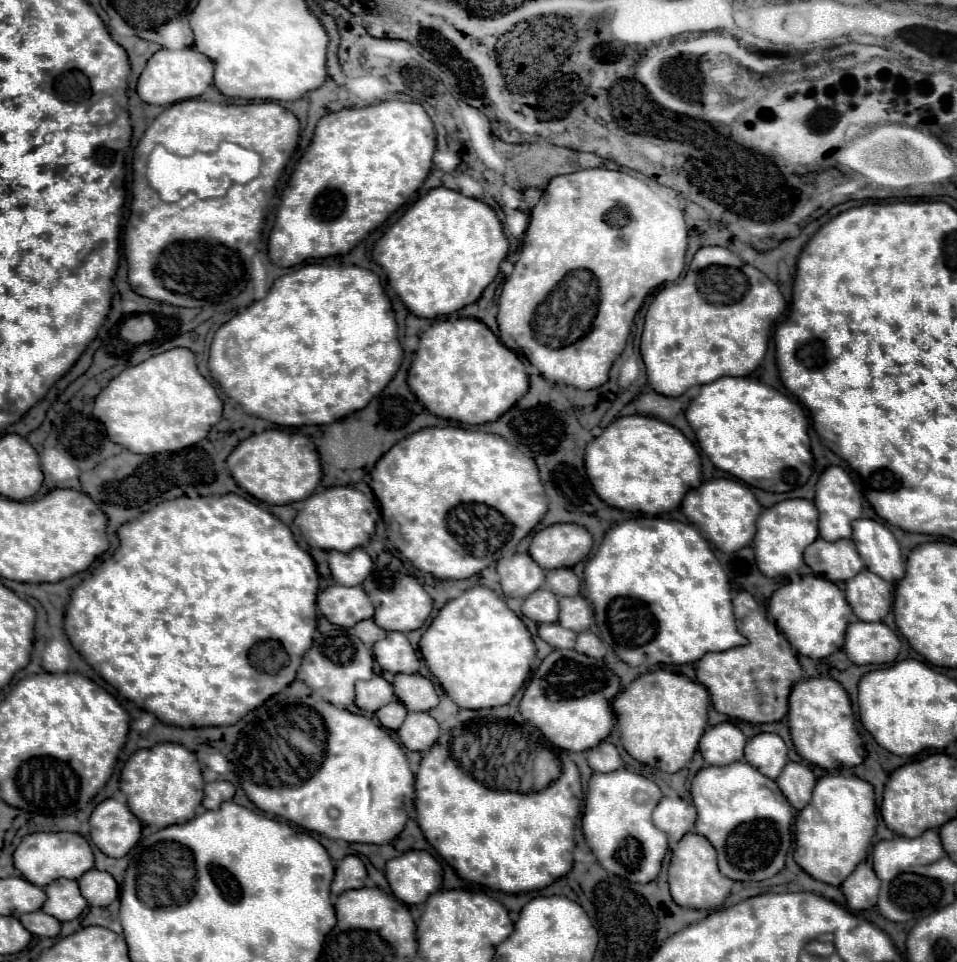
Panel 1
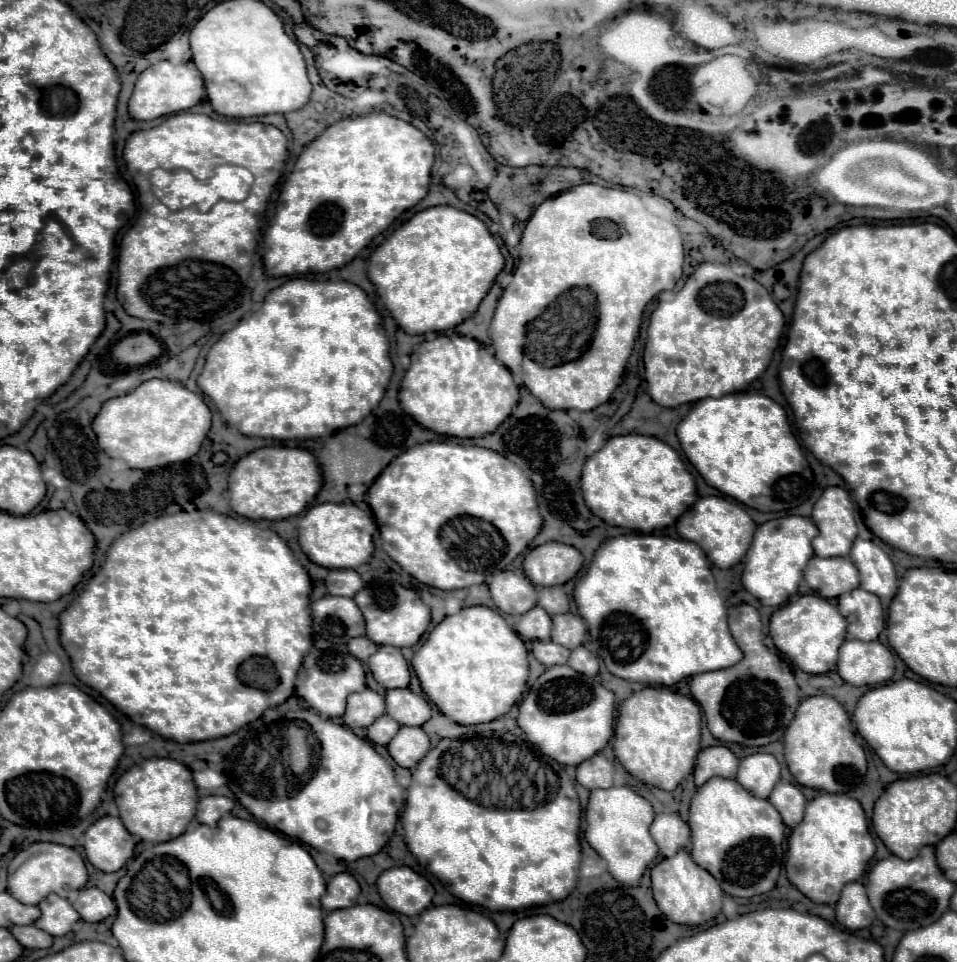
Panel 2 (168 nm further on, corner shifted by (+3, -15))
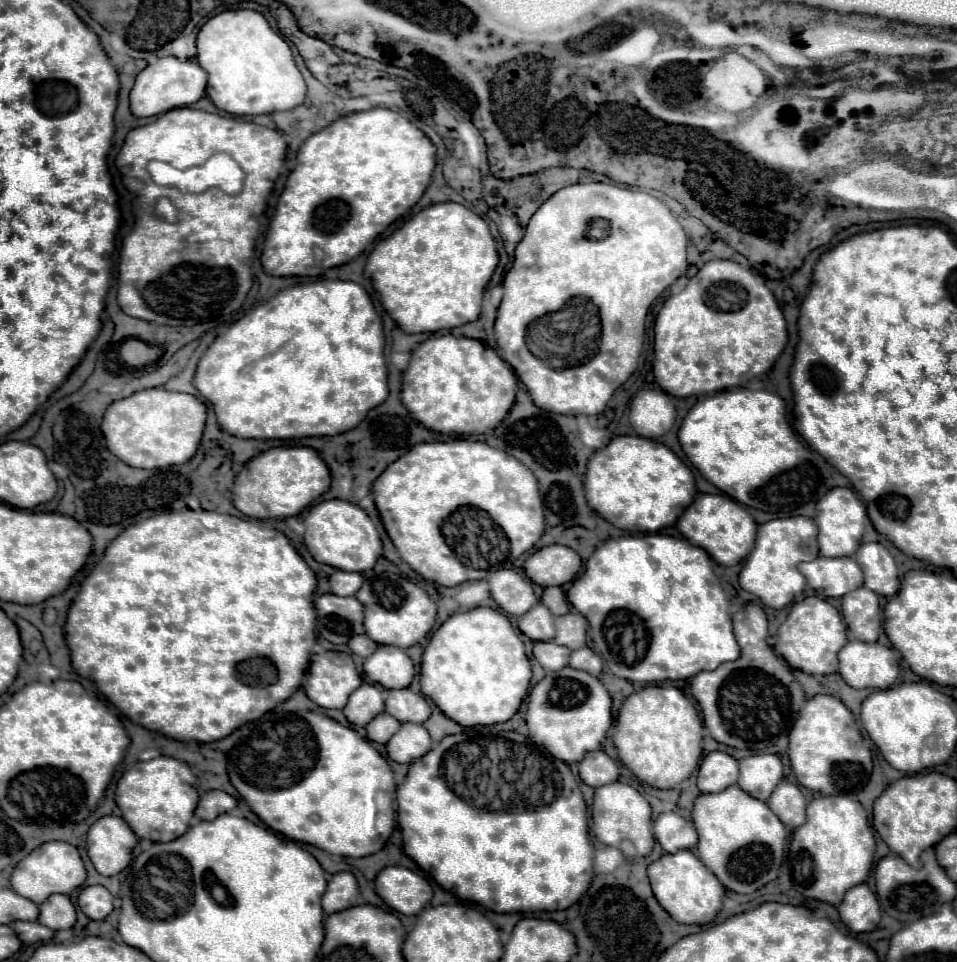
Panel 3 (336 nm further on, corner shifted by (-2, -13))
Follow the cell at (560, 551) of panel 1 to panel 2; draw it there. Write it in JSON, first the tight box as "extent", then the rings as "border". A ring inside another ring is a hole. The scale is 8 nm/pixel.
{"extent":[522,542,584,586],"border":[[[546,542],[528,552],[522,562],[522,568],[532,584],[560,586],[578,574],[582,562],[584,556],[574,546]]]}

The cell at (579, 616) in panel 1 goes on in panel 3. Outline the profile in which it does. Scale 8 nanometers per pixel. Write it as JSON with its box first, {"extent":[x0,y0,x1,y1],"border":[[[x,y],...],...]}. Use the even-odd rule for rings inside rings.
{"extent":[553,612,587,650],"border":[[[569,612],[555,618],[555,638],[553,642],[559,642],[561,646],[567,646],[569,650],[577,650],[585,646],[585,634],[587,634],[587,620],[577,614]]]}

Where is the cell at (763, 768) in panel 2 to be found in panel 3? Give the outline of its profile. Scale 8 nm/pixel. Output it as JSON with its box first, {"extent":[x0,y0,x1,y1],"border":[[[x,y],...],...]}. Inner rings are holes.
{"extent":[739,754,783,800],"border":[[[757,754],[739,762],[739,786],[759,800],[767,800],[783,780],[783,762],[775,754]]]}

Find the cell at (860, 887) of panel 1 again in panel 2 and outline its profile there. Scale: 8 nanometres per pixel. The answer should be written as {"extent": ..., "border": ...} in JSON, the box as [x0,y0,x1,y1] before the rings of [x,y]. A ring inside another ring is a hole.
{"extent":[836,882,874,930],"border":[[[860,882],[846,884],[836,904],[836,920],[848,930],[860,930],[874,922],[874,908],[870,908],[866,888]]]}

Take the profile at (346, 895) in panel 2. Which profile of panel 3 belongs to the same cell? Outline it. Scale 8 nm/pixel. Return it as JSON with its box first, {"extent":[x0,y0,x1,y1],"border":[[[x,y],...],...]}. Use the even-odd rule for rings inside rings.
{"extent":[321,872,359,914],"border":[[[351,872],[333,874],[333,878],[327,886],[327,892],[323,894],[323,900],[321,900],[323,910],[325,910],[325,914],[347,910],[357,904],[357,896],[359,896],[359,886]]]}

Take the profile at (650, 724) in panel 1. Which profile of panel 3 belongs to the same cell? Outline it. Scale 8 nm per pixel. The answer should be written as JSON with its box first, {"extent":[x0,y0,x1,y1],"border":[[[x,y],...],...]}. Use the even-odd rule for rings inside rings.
{"extent":[613,686,703,788],"border":[[[647,686],[631,694],[615,724],[613,736],[619,760],[653,788],[673,788],[699,770],[703,758],[703,722],[693,702],[677,688]]]}

